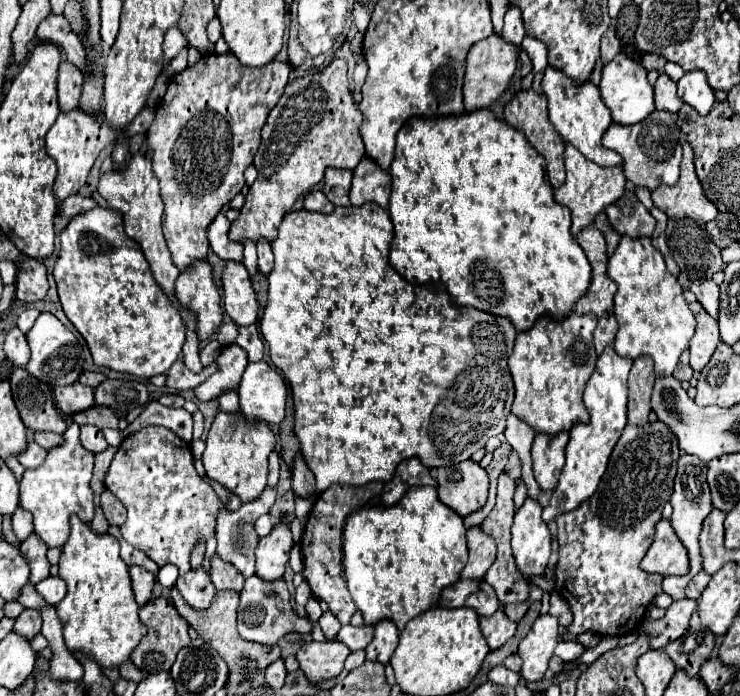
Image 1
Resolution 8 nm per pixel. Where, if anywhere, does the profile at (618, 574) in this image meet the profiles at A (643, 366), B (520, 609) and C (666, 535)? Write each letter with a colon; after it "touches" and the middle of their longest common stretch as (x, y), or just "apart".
A: touches (638, 425)
B: apart
C: touches (646, 553)

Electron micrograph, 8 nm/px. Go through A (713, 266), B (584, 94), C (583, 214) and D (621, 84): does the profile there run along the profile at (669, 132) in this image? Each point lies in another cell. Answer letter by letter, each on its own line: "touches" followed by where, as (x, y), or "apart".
A: touches (679, 168)
B: touches (609, 148)
C: touches (624, 174)
D: touches (635, 122)

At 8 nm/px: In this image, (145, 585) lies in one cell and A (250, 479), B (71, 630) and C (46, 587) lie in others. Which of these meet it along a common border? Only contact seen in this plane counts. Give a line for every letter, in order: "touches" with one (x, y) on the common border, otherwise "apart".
A: apart
B: touches (132, 588)
C: apart

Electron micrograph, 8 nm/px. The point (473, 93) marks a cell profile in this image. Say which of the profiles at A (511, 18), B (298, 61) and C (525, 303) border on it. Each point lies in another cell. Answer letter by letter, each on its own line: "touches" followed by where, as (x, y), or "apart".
A: touches (509, 40)
B: apart
C: touches (476, 109)

